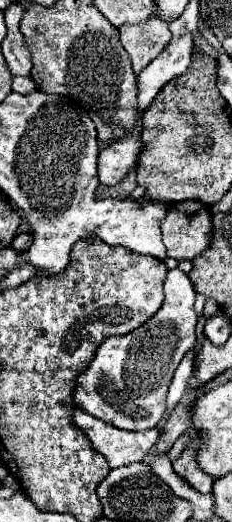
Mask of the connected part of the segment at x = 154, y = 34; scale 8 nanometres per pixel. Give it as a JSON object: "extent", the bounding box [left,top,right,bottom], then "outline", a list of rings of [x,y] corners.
{"extent":[119,17,171,73],"outline":[[[157,17],[137,25],[121,25],[119,35],[121,45],[129,53],[135,73],[141,73],[171,41],[169,23]]]}

